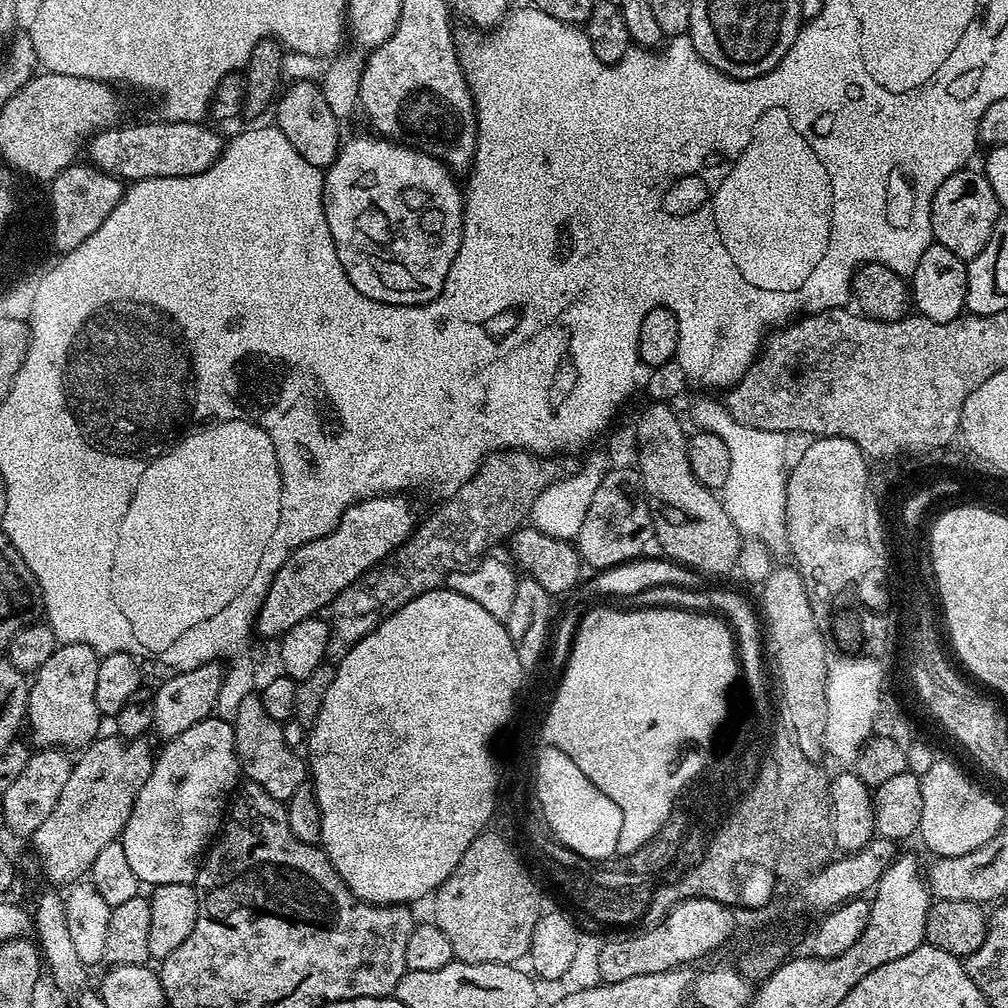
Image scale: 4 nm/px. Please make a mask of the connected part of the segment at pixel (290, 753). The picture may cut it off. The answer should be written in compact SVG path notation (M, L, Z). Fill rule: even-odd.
M253 694L242 698L236 715L231 721L234 738L236 739L236 752L240 771L251 783L256 784L270 798L287 802L298 790L298 786L306 783L306 760L288 745L284 737L281 721L270 718L260 701L259 695Z

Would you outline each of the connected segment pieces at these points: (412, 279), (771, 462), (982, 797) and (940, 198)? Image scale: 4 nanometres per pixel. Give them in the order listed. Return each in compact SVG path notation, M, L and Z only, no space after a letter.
M379 135L352 136L343 141L336 160L324 172L324 213L326 226L330 226L330 234L334 238L334 246L338 250L338 262L342 262L342 270L346 270L346 278L354 282L354 286L366 298L374 298L378 302L387 304L425 304L442 290L446 282L446 274L450 274L450 262L454 262L454 254L458 254L458 246L462 242L462 226L464 225L464 197L465 193L456 185L457 177L441 160L427 156L417 148L410 148L407 144L398 144L395 140L381 138Z
M716 400L698 401L692 408L692 420L699 431L718 434L730 449L730 474L722 489L724 509L730 514L730 522L734 522L741 537L762 543L773 553L783 553L788 539L784 523L789 469L786 464L784 468L784 459L788 456L789 437L782 432L747 428Z
M936 758L930 770L920 777L920 785L922 822L918 836L924 839L933 857L970 854L970 850L978 850L978 846L990 842L1005 827L1003 806L948 760Z
M967 171L950 174L950 178L938 186L930 205L933 241L946 246L950 254L958 254L958 258L965 262L975 258L982 251L982 246L986 246L994 230L994 222L998 222L1002 215L998 198L994 198L994 190L990 190L990 182L986 182L983 171Z

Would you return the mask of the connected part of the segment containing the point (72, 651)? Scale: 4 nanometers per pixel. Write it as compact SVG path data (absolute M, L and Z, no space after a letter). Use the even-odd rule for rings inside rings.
M60 644L31 677L26 724L32 727L33 745L41 749L83 750L97 739L102 717L94 702L94 682L100 661L90 646Z

